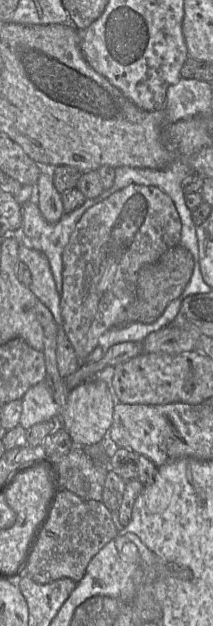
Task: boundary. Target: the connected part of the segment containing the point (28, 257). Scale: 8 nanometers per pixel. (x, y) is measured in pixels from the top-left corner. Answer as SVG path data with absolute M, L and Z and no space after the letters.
M21 237L18 259L30 270L30 290L50 310L58 327L63 327L60 293L56 288L47 257L42 252L26 246Z

